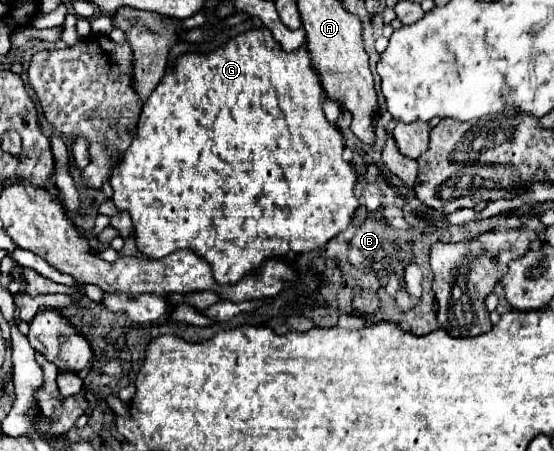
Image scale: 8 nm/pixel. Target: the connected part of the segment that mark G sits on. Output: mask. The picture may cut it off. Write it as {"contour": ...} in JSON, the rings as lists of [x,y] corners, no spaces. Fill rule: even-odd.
{"contour":[[[266,27],[236,35],[208,55],[188,53],[178,57],[176,67],[166,71],[162,81],[156,85],[156,89],[144,103],[136,125],[136,135],[124,153],[124,161],[110,177],[110,185],[114,189],[114,195],[112,195],[114,205],[120,211],[128,211],[132,215],[136,247],[150,259],[162,259],[178,249],[190,249],[210,263],[214,281],[218,285],[234,285],[244,275],[254,271],[254,267],[260,267],[266,259],[284,257],[286,251],[308,253],[308,251],[322,249],[332,237],[336,237],[350,225],[360,201],[358,197],[354,197],[356,173],[352,165],[344,163],[342,159],[342,151],[344,151],[342,133],[326,121],[320,101],[322,101],[322,85],[320,85],[318,73],[312,69],[308,51],[300,47],[296,51],[286,53],[284,49],[280,49],[280,45],[270,35],[270,31],[266,31]]]}

